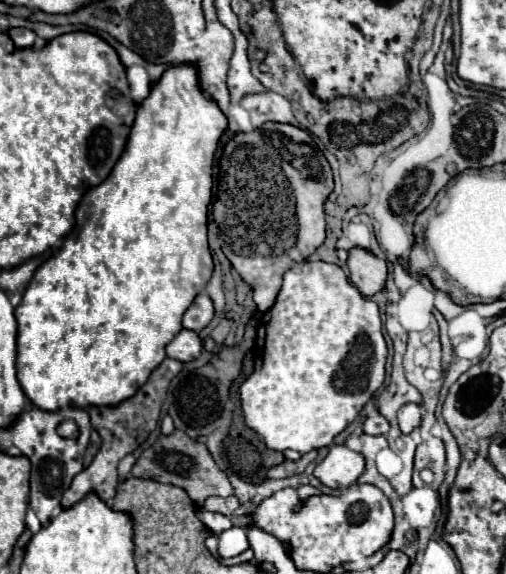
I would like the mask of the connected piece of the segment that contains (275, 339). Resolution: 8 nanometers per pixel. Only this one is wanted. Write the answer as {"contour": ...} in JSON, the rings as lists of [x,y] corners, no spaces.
{"contour":[[[304,262],[300,272],[288,270],[284,274],[284,282],[282,288],[278,292],[276,304],[264,312],[260,324],[258,324],[258,334],[256,334],[256,346],[254,346],[254,372],[250,374],[250,378],[240,386],[240,402],[242,402],[242,412],[244,412],[244,422],[248,428],[252,428],[258,436],[262,436],[264,444],[272,450],[286,450],[292,448],[300,454],[306,454],[310,450],[318,450],[328,446],[334,436],[338,436],[358,414],[360,410],[368,404],[368,400],[372,398],[372,394],[382,386],[384,376],[386,376],[386,356],[388,356],[388,348],[382,336],[382,322],[380,322],[380,312],[378,312],[378,304],[362,298],[362,294],[348,282],[344,270],[336,264],[328,264],[328,262]]]}

